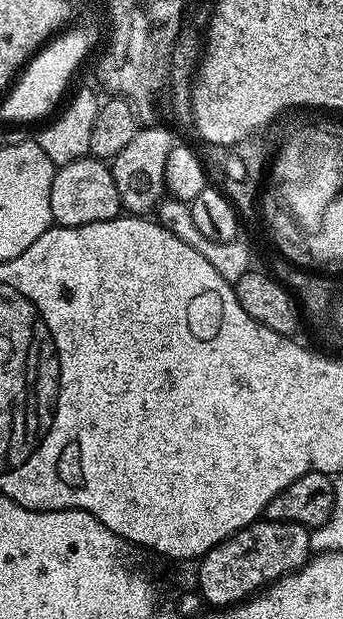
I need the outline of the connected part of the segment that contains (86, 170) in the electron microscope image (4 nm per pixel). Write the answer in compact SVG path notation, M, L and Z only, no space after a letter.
M86 155L75 163L60 166L54 172L51 183L51 215L58 226L77 229L80 225L112 221L121 212L121 200L115 187L113 170L104 160Z

